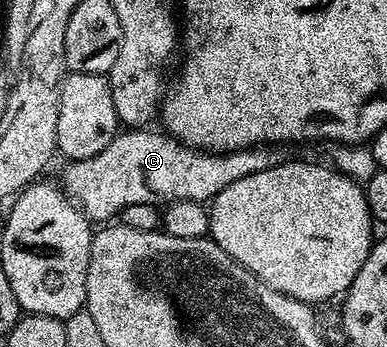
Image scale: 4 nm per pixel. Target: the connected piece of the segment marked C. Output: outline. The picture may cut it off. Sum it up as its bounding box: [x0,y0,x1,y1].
[60,129,286,221]

